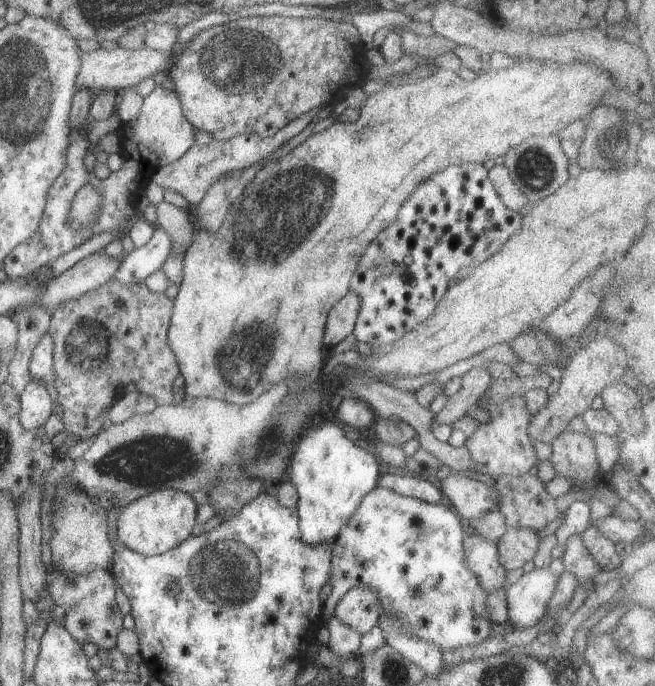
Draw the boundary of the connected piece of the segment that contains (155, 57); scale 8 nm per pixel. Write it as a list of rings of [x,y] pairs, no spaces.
[[[116,47],[112,50],[105,48],[96,49],[90,53],[82,53],[80,56],[80,70],[76,76],[76,90],[90,90],[90,94],[102,92],[102,90],[130,89],[138,82],[152,77],[157,72],[166,72],[174,63],[175,51],[164,53],[148,48],[138,50]]]

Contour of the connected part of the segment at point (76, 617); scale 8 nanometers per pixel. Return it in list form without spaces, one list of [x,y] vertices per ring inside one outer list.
[[[94,570],[90,574],[57,572],[50,576],[46,595],[52,598],[52,618],[60,620],[64,628],[80,644],[92,642],[98,648],[112,650],[116,646],[118,633],[123,629],[123,614],[116,602],[114,577],[106,570]]]

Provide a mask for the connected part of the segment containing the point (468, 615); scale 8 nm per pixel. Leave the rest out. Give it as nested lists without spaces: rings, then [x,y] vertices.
[[[379,484],[362,498],[350,522],[332,543],[332,591],[324,603],[322,617],[330,618],[342,596],[352,588],[366,586],[378,594],[382,611],[390,620],[400,622],[408,636],[416,636],[440,648],[440,652],[470,646],[478,648],[496,630],[486,608],[487,594],[480,578],[466,566],[463,547],[464,528],[450,506],[430,504],[398,494]]]

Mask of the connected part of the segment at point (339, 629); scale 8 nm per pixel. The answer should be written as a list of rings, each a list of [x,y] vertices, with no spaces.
[[[334,616],[327,620],[326,628],[330,633],[329,650],[336,658],[349,659],[350,654],[358,654],[362,634],[352,630],[348,624],[340,622],[340,618]]]

